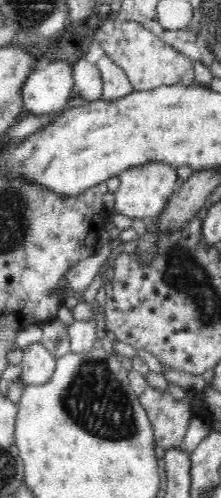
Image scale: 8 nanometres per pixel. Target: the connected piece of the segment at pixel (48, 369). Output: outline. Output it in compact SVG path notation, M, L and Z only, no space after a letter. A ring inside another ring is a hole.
M43 342L29 344L24 350L19 377L24 385L42 384L51 379L56 368L55 357Z

